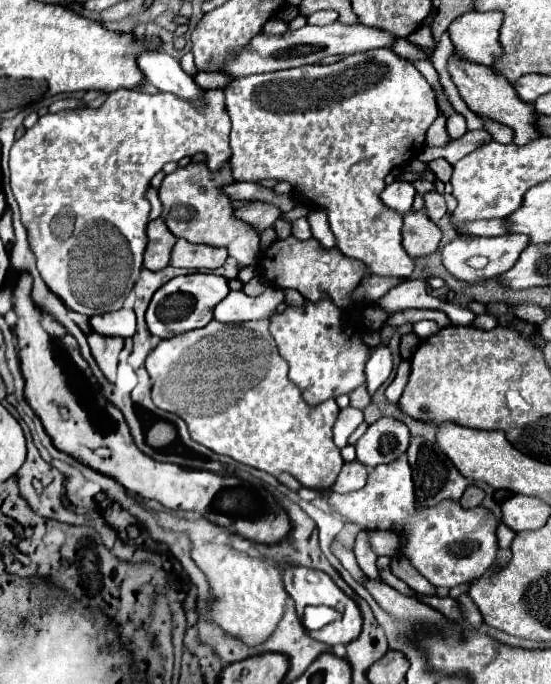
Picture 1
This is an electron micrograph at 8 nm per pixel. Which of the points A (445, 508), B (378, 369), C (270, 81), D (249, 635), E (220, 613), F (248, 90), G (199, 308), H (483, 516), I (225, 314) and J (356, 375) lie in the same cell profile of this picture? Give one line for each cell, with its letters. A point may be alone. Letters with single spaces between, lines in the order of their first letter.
A H
B
C F
D E
G
I
J

